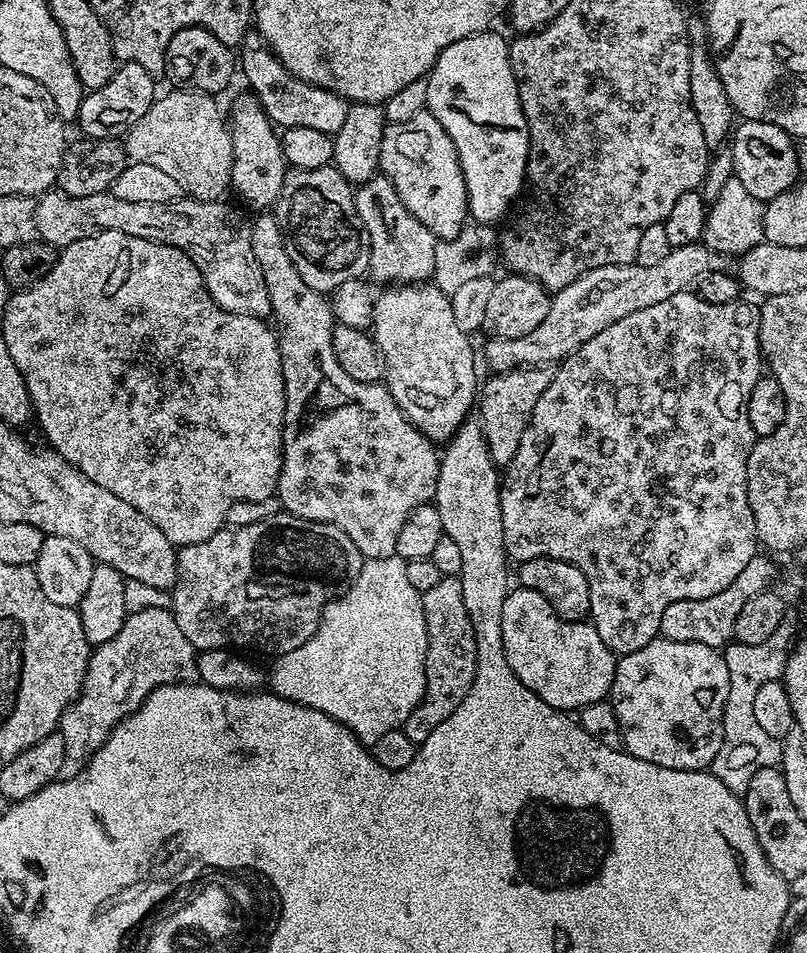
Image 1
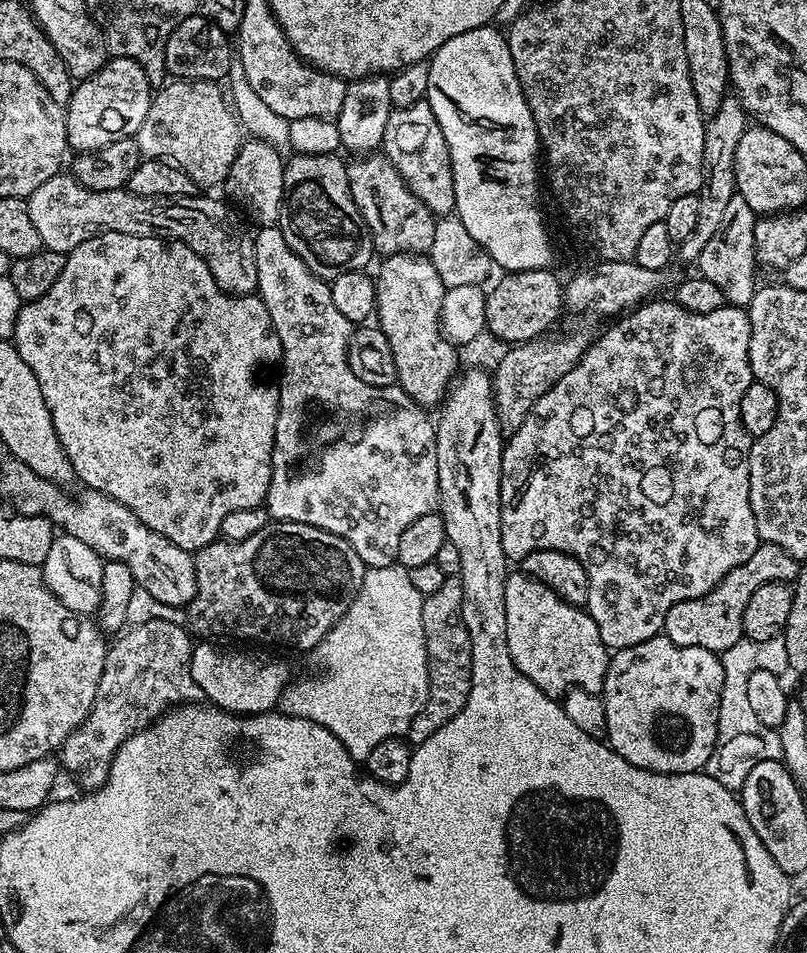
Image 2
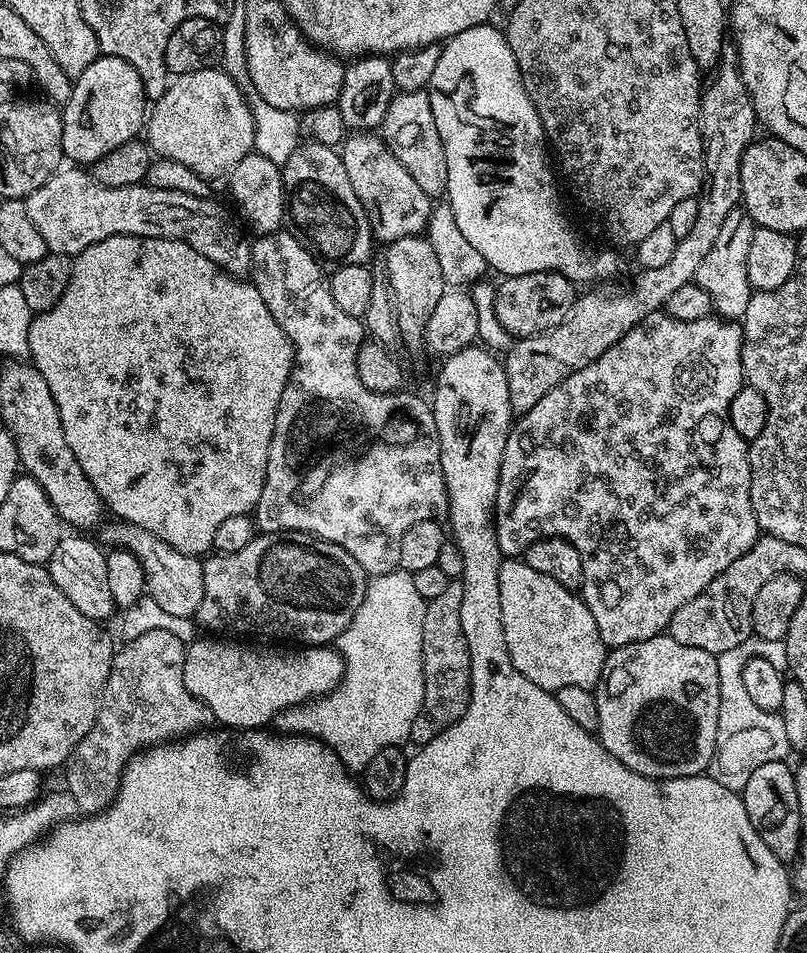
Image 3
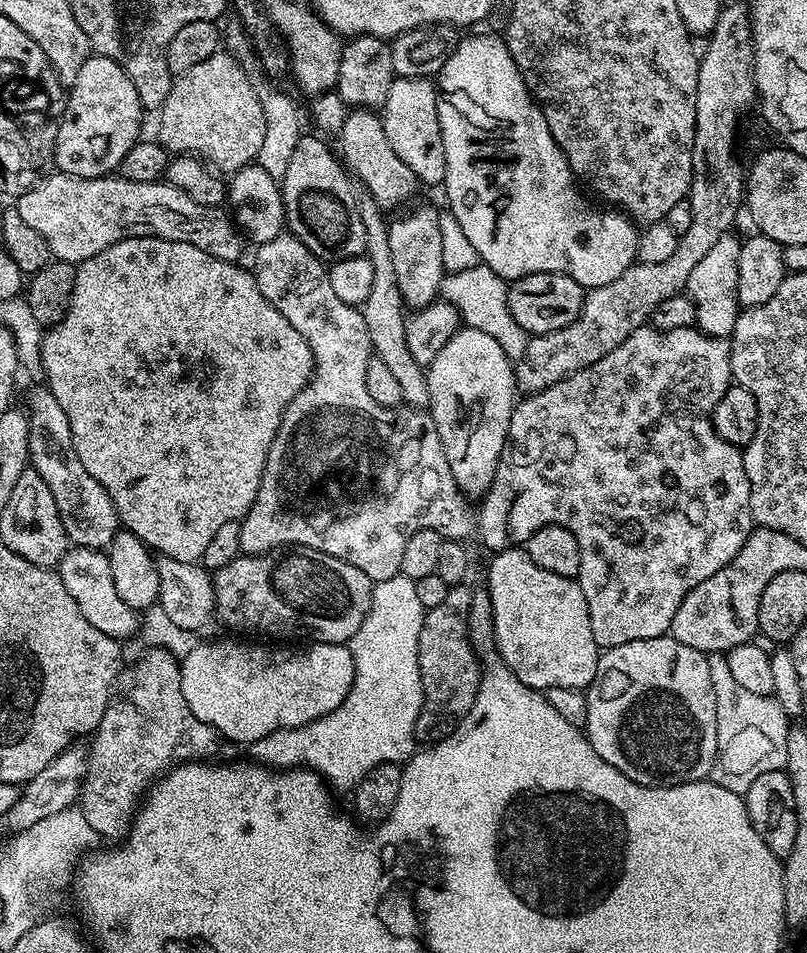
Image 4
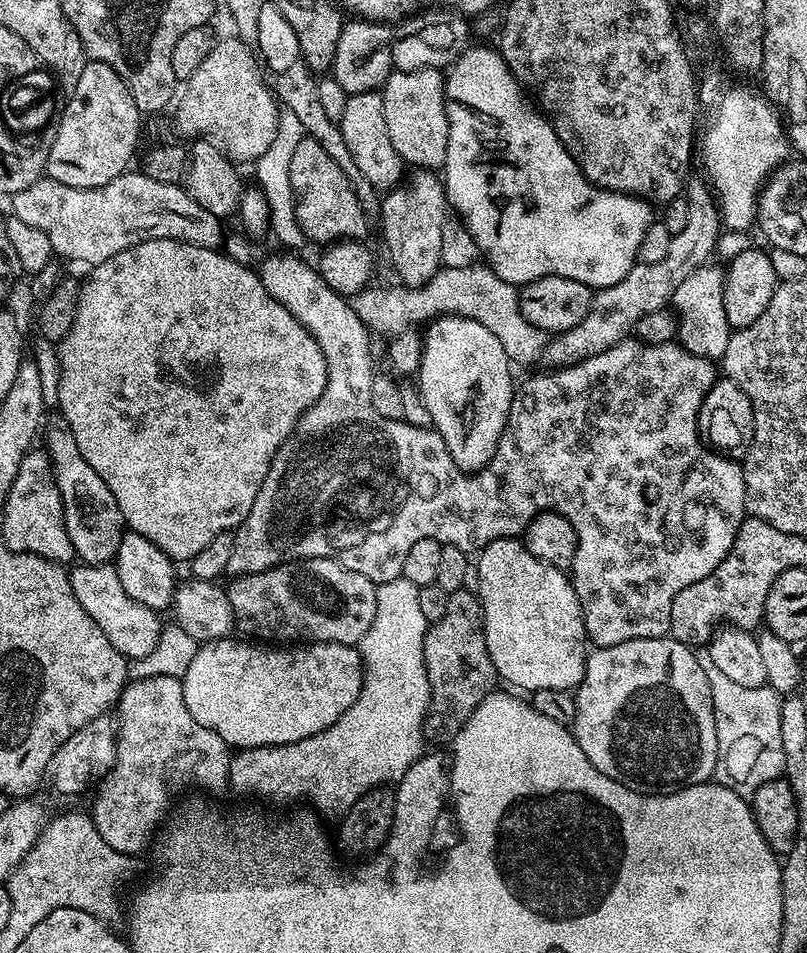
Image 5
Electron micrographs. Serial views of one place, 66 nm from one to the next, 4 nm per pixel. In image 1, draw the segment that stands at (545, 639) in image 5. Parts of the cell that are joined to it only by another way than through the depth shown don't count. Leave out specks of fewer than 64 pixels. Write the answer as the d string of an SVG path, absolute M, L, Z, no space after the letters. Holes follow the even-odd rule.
M516 586L509 591L506 602L502 602L502 646L510 670L514 670L522 686L534 690L534 694L550 706L561 710L579 710L599 700L609 699L616 673L617 653L612 652L602 638L598 638L598 630L591 623L561 618L550 602L538 594L538 590Z

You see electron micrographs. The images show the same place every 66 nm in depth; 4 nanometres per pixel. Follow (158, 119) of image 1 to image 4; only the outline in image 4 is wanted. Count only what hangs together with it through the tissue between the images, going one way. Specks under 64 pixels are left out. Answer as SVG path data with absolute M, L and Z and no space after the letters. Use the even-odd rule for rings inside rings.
M224 50L215 52L213 56L206 58L206 62L198 62L198 66L193 66L192 69L175 77L166 94L166 102L158 109L158 116L160 116L158 140L169 153L198 156L213 169L226 174L233 174L257 159L262 148L262 138L266 133L266 119L262 103L259 102L256 93L256 86L251 84L250 78L243 72L235 57Z

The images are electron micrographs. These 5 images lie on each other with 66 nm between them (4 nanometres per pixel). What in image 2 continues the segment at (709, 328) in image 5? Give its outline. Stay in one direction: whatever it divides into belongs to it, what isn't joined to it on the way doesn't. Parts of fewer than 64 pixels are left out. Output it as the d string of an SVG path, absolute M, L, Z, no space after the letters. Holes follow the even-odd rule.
M739 194L732 196L715 237L699 252L696 261L699 273L709 278L710 282L714 282L722 290L725 301L733 307L746 308L750 305L758 287L758 282L754 280L755 268L758 268L754 242L754 226L757 219L757 215L747 206L744 198Z

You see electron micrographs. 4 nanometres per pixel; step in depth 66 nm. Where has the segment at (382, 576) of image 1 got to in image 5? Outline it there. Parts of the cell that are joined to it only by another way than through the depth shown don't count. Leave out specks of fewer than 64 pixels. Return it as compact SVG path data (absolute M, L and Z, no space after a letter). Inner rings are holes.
M403 578L377 587L374 620L358 645L360 659L364 661L364 685L360 697L331 726L301 735L304 736L301 740L292 738L287 742L241 747L233 755L228 771L228 782L233 789L253 792L264 800L296 800L305 796L321 817L340 818L371 788L392 786L403 778L406 770L410 770L425 751L424 718L432 697L424 666L424 636L430 625L426 618L422 618L419 593L414 582Z

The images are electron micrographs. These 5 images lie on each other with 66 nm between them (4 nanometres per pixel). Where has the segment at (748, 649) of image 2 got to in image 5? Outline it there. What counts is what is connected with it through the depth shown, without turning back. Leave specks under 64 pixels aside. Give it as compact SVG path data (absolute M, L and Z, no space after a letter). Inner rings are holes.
M706 654L700 656L700 665L702 670L706 670L714 706L718 738L715 783L734 790L734 794L750 798L760 786L771 780L779 780L784 774L780 721L781 693L767 686L738 686L738 682L726 678L726 674L722 674L722 670L718 670L718 666L714 666L714 662Z

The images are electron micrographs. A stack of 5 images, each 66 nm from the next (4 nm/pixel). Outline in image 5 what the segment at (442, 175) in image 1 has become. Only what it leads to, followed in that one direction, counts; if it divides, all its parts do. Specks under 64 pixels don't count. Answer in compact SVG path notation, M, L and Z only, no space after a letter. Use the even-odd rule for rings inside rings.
M423 68L402 72L394 70L384 83L384 117L390 142L398 150L401 160L413 169L443 169L446 162L448 119L444 109L445 73L438 68Z

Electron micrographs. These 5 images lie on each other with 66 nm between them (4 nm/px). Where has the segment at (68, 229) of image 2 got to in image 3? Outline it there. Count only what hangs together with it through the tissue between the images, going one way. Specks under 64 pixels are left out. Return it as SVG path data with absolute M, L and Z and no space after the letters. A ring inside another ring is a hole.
M64 166L57 170L45 184L38 186L38 190L31 192L24 200L24 205L30 214L30 222L34 222L36 229L42 233L42 239L45 240L48 251L57 252L63 256L75 258L82 250L86 250L86 246L90 246L94 242L102 242L106 238L114 238L115 236L165 236L167 240L181 240L190 246L194 246L194 250L198 250L198 254L206 254L206 258L210 258L210 262L214 262L218 267L224 268L231 276L244 278L252 270L252 240L249 237L244 237L243 230L232 221L231 214L222 205L215 204L212 198L191 196L190 194L182 194L174 190L158 190L157 188L150 187L146 182L135 184L134 186L102 186L101 184L97 184L83 167Z

